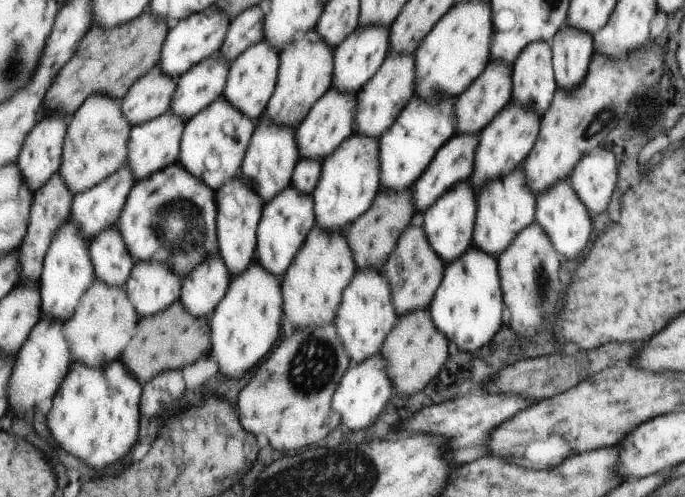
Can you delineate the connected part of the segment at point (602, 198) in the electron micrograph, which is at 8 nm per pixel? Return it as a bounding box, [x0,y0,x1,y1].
[568,146,616,215]

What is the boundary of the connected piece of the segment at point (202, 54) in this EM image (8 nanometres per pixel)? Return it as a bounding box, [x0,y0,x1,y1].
[159,3,232,79]

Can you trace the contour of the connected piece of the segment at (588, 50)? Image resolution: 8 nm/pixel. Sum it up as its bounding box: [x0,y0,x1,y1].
[550,26,593,90]

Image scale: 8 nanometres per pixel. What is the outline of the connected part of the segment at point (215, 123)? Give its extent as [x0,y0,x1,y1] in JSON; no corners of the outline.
[179,97,254,193]

